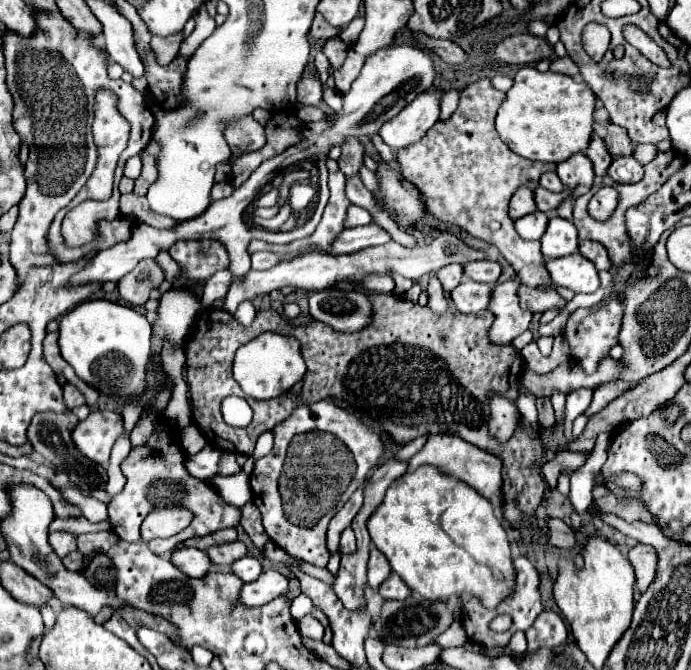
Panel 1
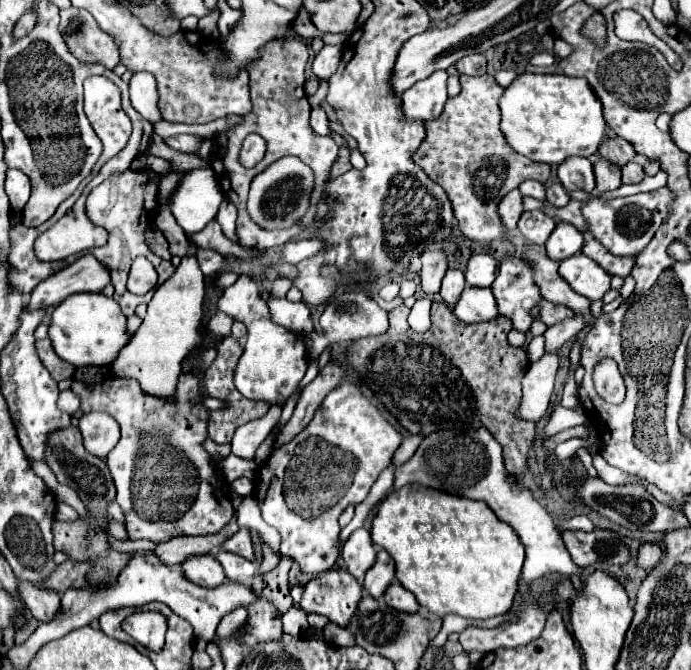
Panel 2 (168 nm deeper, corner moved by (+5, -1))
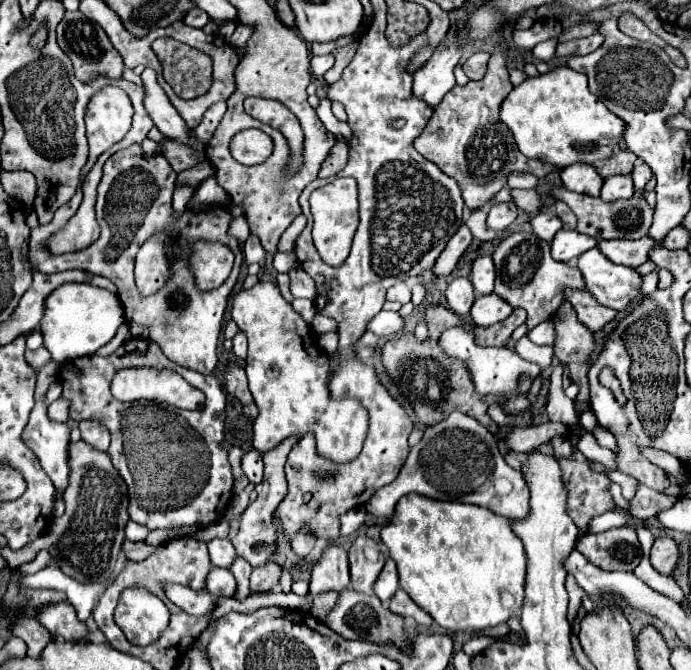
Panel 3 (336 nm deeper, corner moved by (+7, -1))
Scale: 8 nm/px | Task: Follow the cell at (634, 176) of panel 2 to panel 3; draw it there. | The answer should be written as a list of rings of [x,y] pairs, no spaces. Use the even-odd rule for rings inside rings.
[[[637,161],[637,167],[633,169],[633,183],[635,183],[635,189],[637,191],[643,191],[645,189],[645,185],[647,185],[647,181],[653,177],[653,171],[643,163],[643,161]]]

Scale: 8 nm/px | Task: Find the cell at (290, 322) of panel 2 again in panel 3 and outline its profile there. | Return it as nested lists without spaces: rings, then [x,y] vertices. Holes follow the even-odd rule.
[[[250,235],[243,244],[243,253],[245,251],[245,262],[246,264],[252,264],[253,262],[258,263],[262,268],[265,269],[265,256],[266,253],[262,248],[259,239]]]

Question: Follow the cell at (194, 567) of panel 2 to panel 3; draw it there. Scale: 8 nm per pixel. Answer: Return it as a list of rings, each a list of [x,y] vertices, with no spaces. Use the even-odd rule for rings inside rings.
[[[213,567],[207,579],[207,589],[217,597],[233,597],[237,591],[237,581],[229,569]]]

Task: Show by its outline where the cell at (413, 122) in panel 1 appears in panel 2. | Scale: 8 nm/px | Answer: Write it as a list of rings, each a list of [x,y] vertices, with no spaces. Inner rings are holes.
[[[435,71],[429,79],[415,83],[401,95],[403,119],[427,123],[441,115],[447,101],[447,73]]]

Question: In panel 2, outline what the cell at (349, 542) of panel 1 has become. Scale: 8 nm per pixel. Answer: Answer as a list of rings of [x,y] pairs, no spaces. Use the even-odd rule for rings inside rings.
[[[357,529],[349,535],[349,539],[341,547],[341,557],[347,563],[347,571],[353,577],[363,577],[365,571],[375,561],[375,549],[367,529]]]

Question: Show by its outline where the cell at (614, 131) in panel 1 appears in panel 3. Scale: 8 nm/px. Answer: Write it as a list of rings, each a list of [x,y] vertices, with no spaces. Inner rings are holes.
[[[615,151],[613,157],[599,169],[599,175],[603,179],[611,177],[611,175],[629,175],[633,171],[633,165],[635,165],[635,155],[631,151]]]

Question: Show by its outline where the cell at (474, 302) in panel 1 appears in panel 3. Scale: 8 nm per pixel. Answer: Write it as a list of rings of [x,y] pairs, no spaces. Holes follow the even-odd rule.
[[[491,293],[491,295],[483,295],[483,297],[475,299],[471,319],[479,327],[491,327],[491,325],[507,319],[511,313],[513,313],[513,307],[499,295]]]

